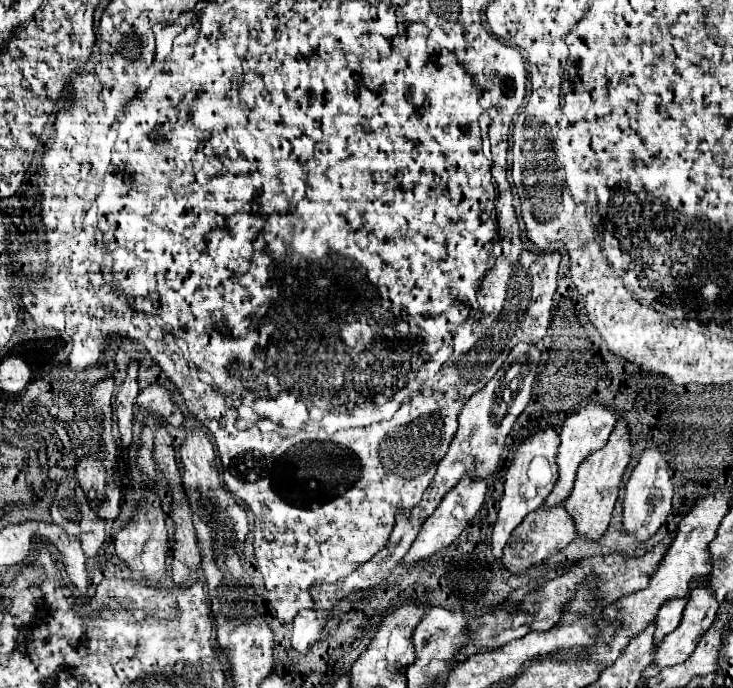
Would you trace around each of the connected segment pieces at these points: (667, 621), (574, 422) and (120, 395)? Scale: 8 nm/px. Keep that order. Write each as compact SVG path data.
M685 596L685 598L679 598L679 600L667 600L667 602L661 606L661 610L659 610L657 618L655 618L655 624L657 624L655 642L657 642L657 644L661 642L661 638L663 638L665 634L669 634L671 630L675 630L675 626L679 624L679 618L681 618L681 614L683 614L683 606L685 606L685 604L687 604L687 596Z
M591 402L591 404L583 406L583 408L579 408L575 414L571 414L563 422L563 428L561 428L561 434L559 434L561 436L561 446L559 446L559 452L557 452L559 480L557 480L553 492L545 500L547 506L559 504L571 494L571 486L575 482L575 470L577 470L579 462L583 462L583 458L587 458L587 454L591 454L593 450L599 450L607 442L613 426L617 422L615 414L617 414L615 406L607 406L607 404L601 404L601 402Z
M129 362L125 382L121 384L119 392L115 394L115 412L117 412L117 424L119 424L119 428L131 428L133 406L135 406L135 398L139 394L137 368L139 368L137 362Z

